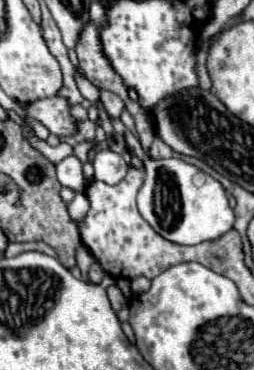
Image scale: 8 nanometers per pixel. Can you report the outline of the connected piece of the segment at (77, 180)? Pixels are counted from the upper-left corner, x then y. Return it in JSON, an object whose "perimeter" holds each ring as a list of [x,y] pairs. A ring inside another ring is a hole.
{"perimeter":[[[69,155],[61,163],[57,163],[57,179],[63,187],[69,187],[75,193],[81,193],[87,183],[81,171],[81,161],[75,155]]]}

